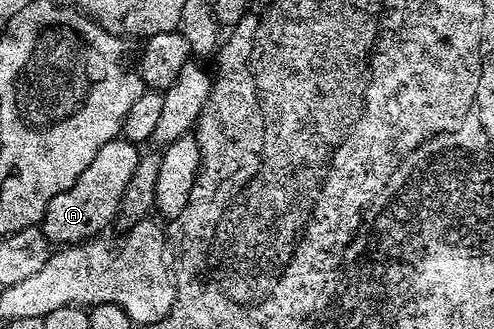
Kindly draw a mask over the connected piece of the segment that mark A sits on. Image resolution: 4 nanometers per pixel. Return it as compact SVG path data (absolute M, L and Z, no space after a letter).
M125 137L112 138L103 148L99 148L99 156L87 164L83 176L75 180L67 192L59 192L55 200L47 208L43 219L43 229L50 243L58 247L77 246L80 242L88 242L100 235L101 230L117 217L117 209L121 206L123 194L127 192L127 184L135 173L141 154L136 142L128 142Z

